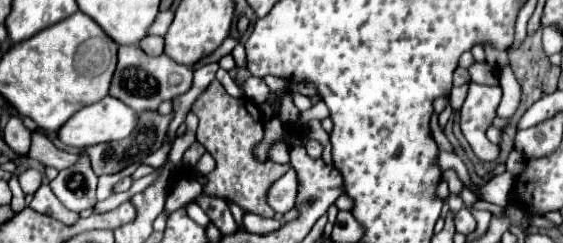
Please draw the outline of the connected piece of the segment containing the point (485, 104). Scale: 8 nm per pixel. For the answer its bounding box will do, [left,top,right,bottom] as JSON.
[461,83,499,161]

